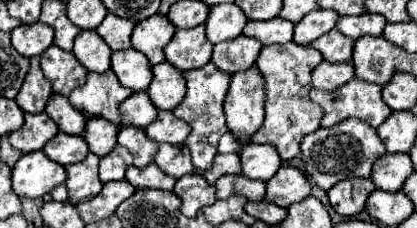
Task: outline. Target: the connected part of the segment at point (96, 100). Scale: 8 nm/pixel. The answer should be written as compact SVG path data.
M108 70L102 74L88 72L86 84L72 90L68 100L84 116L100 116L100 118L106 118L108 122L120 126L118 106L130 94L132 94L132 90L124 88L118 82L116 74L112 70Z

